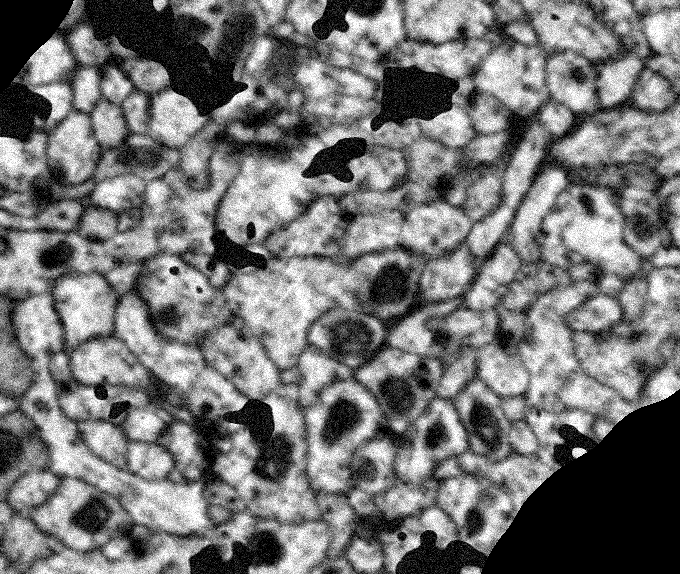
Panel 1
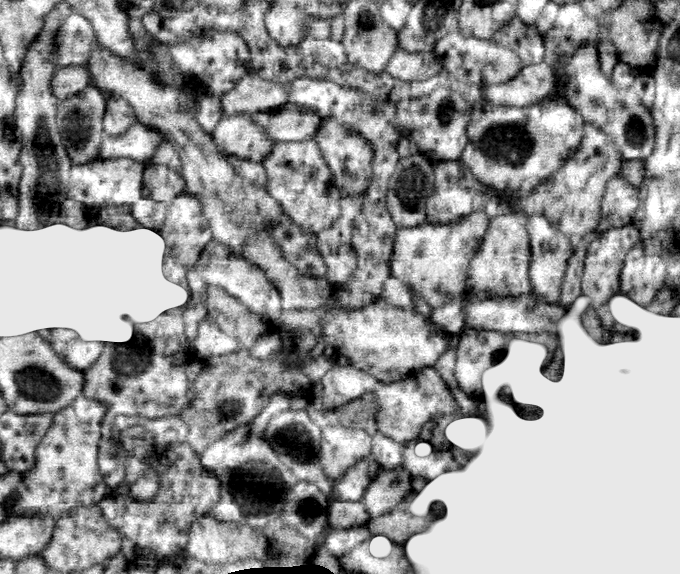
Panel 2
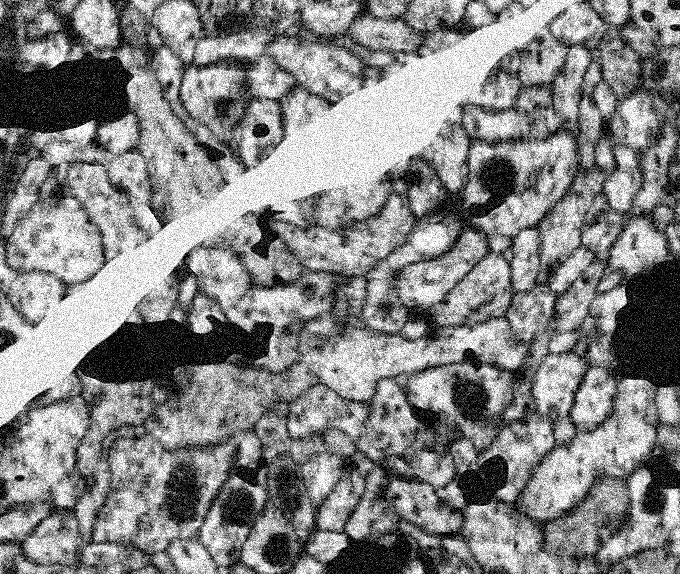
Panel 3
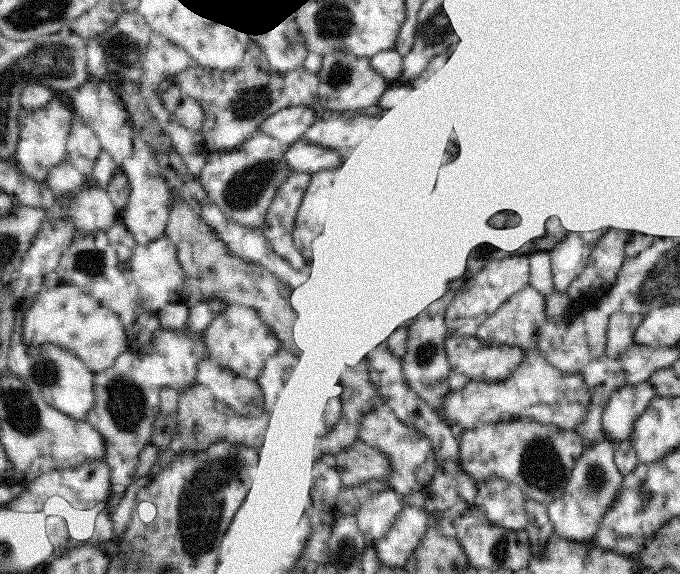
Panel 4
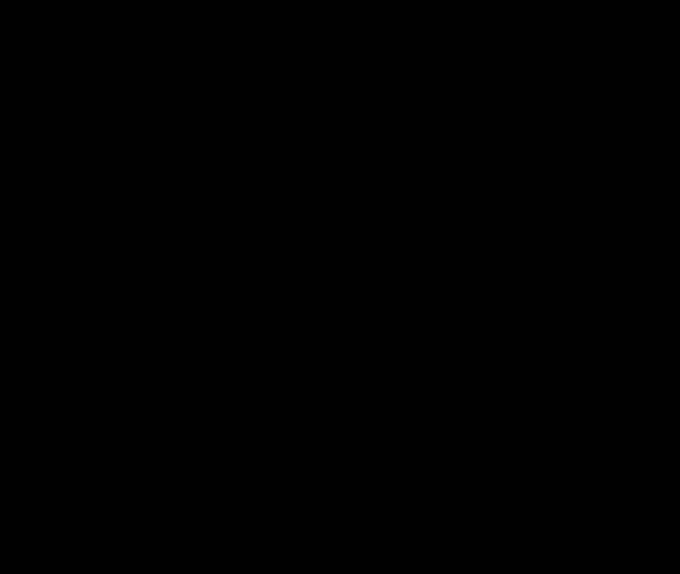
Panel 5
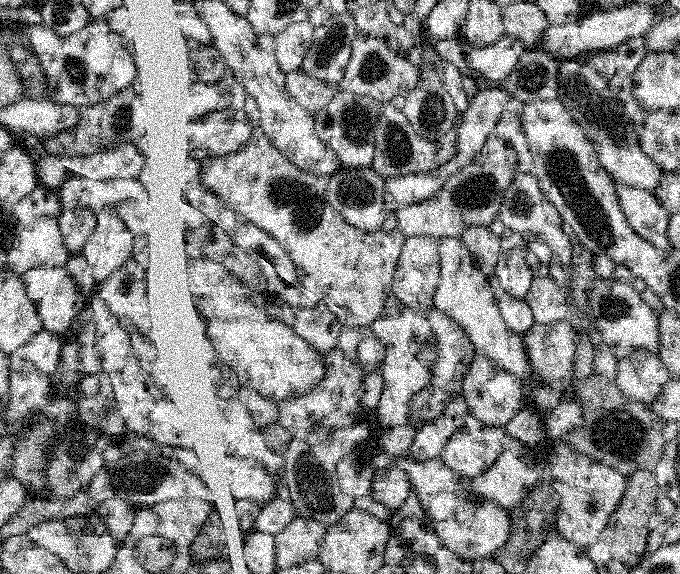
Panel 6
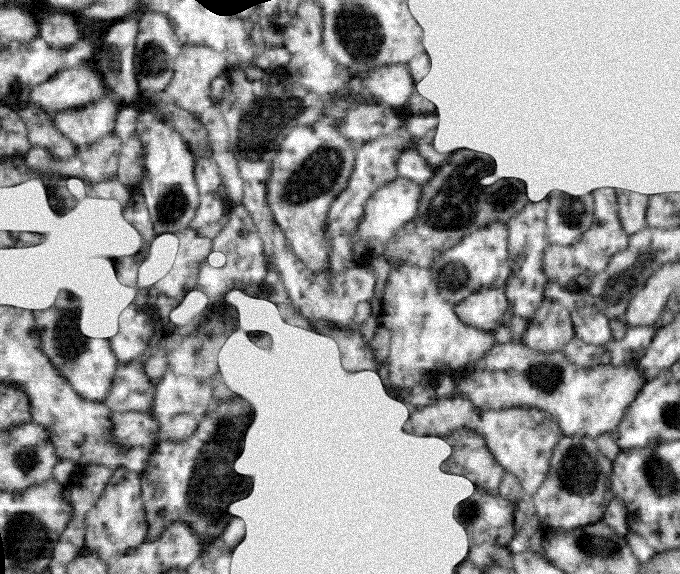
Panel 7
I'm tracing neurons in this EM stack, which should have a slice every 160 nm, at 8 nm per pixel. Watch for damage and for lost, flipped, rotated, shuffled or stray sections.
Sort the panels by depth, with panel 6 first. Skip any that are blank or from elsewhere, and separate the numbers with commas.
6, 1, 2, 3, 4, 7

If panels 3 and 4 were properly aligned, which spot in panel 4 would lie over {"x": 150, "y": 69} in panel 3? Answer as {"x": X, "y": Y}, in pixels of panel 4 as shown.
{"x": 161, "y": 157}

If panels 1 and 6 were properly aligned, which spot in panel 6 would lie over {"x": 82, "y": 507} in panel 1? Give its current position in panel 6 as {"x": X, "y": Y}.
{"x": 624, "y": 328}

